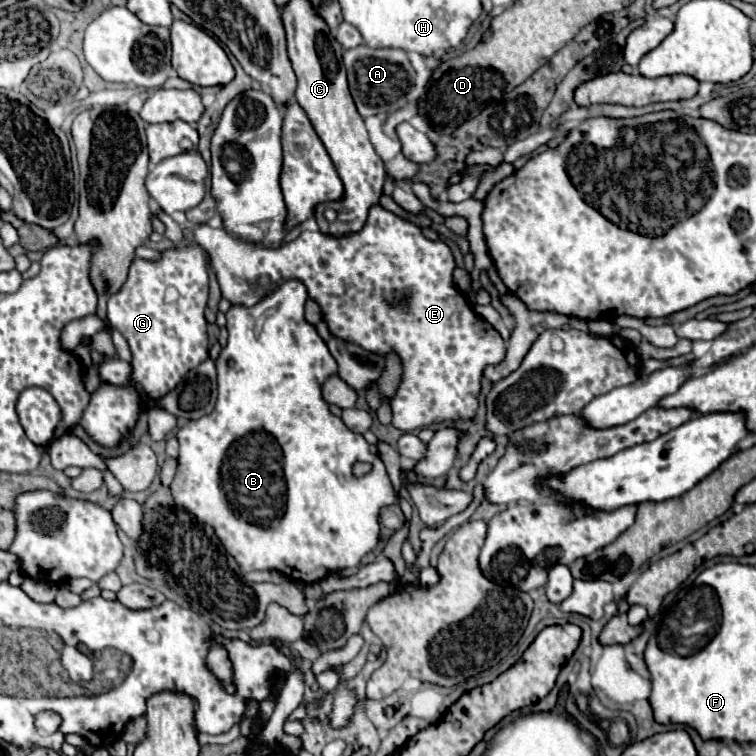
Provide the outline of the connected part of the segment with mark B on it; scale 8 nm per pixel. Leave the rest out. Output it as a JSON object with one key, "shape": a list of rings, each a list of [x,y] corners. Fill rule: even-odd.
{"shape":[[[288,279],[282,281],[272,293],[268,293],[268,297],[264,297],[262,301],[258,301],[252,307],[244,307],[244,305],[232,305],[226,313],[226,329],[228,329],[228,345],[220,351],[220,357],[216,359],[216,367],[218,367],[218,399],[214,405],[214,411],[204,415],[198,421],[188,421],[182,429],[178,429],[178,441],[180,441],[180,457],[178,457],[178,471],[176,477],[170,485],[170,491],[176,499],[176,505],[190,511],[196,519],[212,525],[216,529],[216,535],[220,537],[222,545],[228,549],[228,553],[232,553],[232,557],[236,557],[236,561],[240,563],[240,567],[244,571],[256,571],[256,569],[274,569],[284,573],[286,577],[290,577],[290,581],[298,581],[298,583],[316,583],[322,575],[328,575],[330,571],[340,571],[346,567],[356,567],[360,563],[360,559],[370,553],[376,545],[378,545],[378,535],[380,535],[380,525],[378,525],[378,513],[384,505],[390,505],[396,501],[396,493],[394,487],[388,479],[386,467],[382,463],[382,459],[378,455],[372,455],[368,451],[368,443],[362,435],[352,433],[340,417],[332,415],[328,409],[328,403],[322,395],[322,385],[330,375],[338,373],[338,363],[332,357],[326,341],[318,335],[316,327],[312,323],[306,321],[304,317],[304,303],[308,299],[308,291],[306,285],[298,279]],[[234,359],[234,367],[228,369],[226,361]],[[354,463],[370,463],[372,471],[356,477],[352,473]]]}

